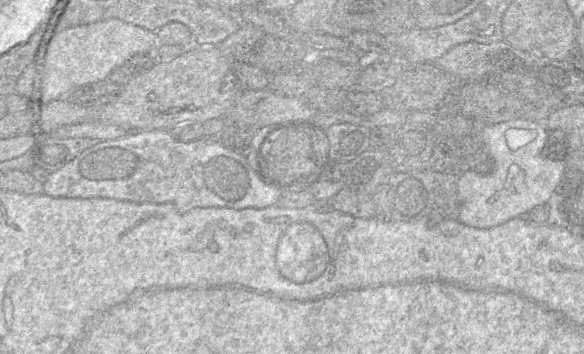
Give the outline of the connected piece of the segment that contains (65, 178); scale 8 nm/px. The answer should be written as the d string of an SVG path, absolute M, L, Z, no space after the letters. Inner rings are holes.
M152 129L144 131L129 131L129 133L118 139L99 141L95 145L85 149L82 153L68 162L62 168L50 172L47 180L43 183L44 193L52 197L68 198L112 198L135 203L171 203L181 212L189 211L193 208L206 207L228 207L233 209L255 208L264 209L269 206L278 204L281 191L264 183L249 165L247 160L237 152L225 147L220 142L209 142L206 140L196 140L188 143L177 140L171 131L163 129Z

